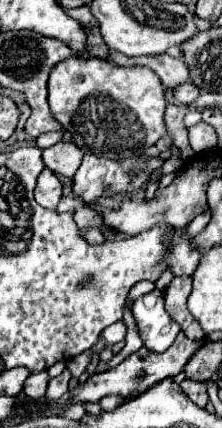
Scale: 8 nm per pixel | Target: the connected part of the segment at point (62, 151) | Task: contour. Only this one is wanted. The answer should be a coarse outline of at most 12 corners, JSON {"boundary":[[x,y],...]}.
{"boundary":[[72,141],[46,147],[42,159],[58,177],[70,179],[82,149]]}

